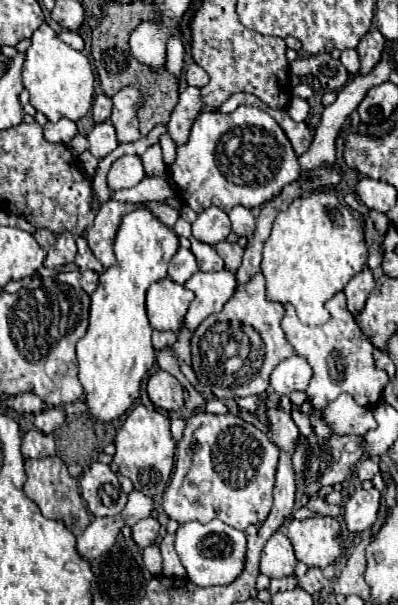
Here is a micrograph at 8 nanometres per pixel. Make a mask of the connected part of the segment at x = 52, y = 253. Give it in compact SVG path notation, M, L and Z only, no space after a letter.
M37 229L35 239L47 251L47 257L43 263L45 267L55 269L55 267L61 267L61 265L75 261L77 247L75 247L75 239L69 231L65 231L63 235L55 235L47 229Z

